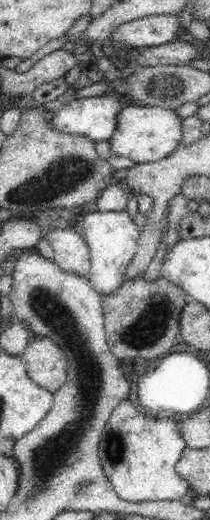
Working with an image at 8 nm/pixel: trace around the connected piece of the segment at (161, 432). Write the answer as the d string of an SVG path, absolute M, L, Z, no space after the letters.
M122 399L112 411L99 441L98 457L117 496L130 503L188 500L189 483L177 474L175 465L186 447L174 421L150 417L132 399Z

